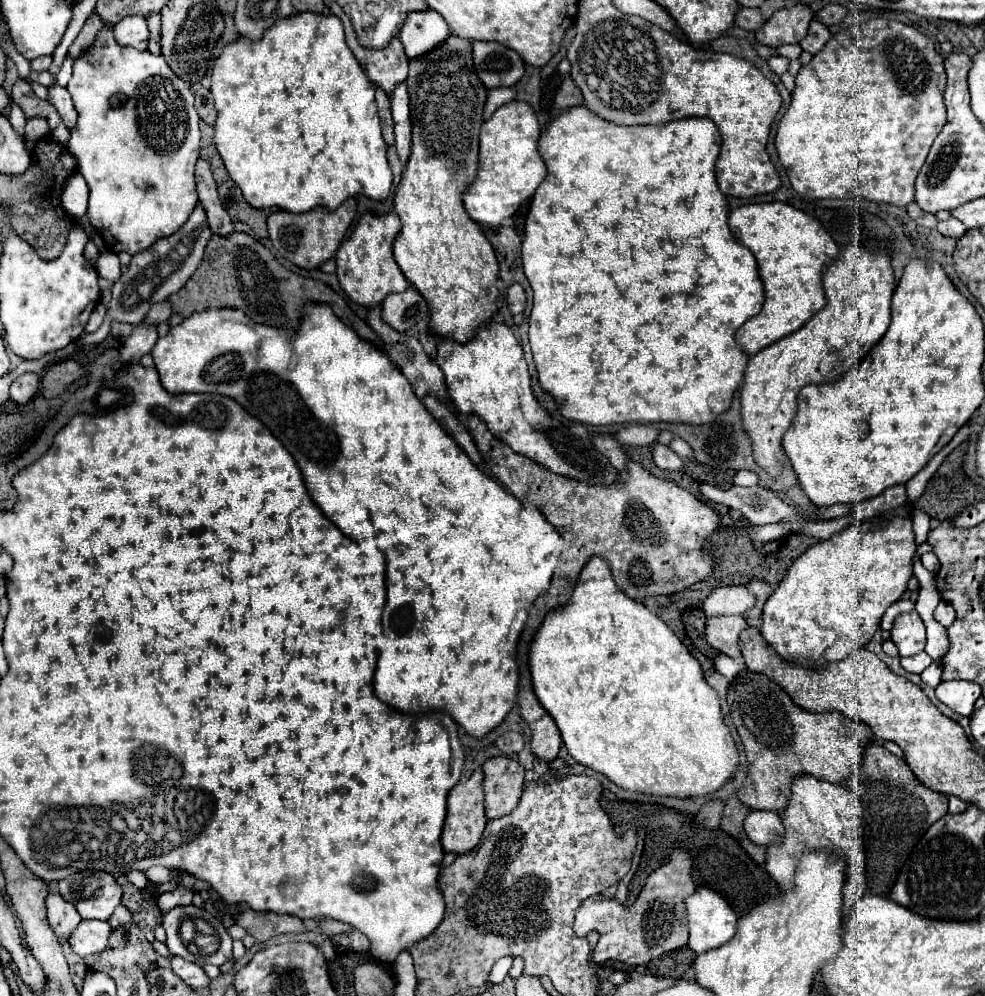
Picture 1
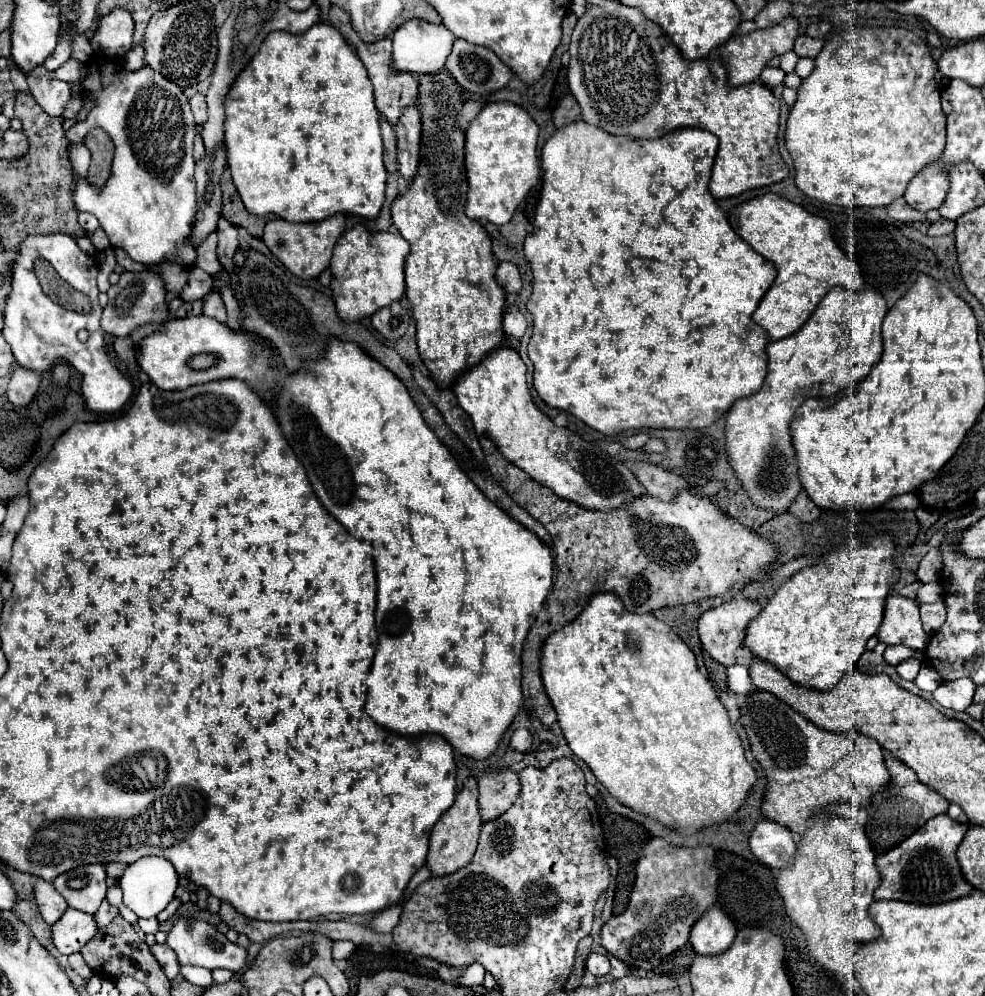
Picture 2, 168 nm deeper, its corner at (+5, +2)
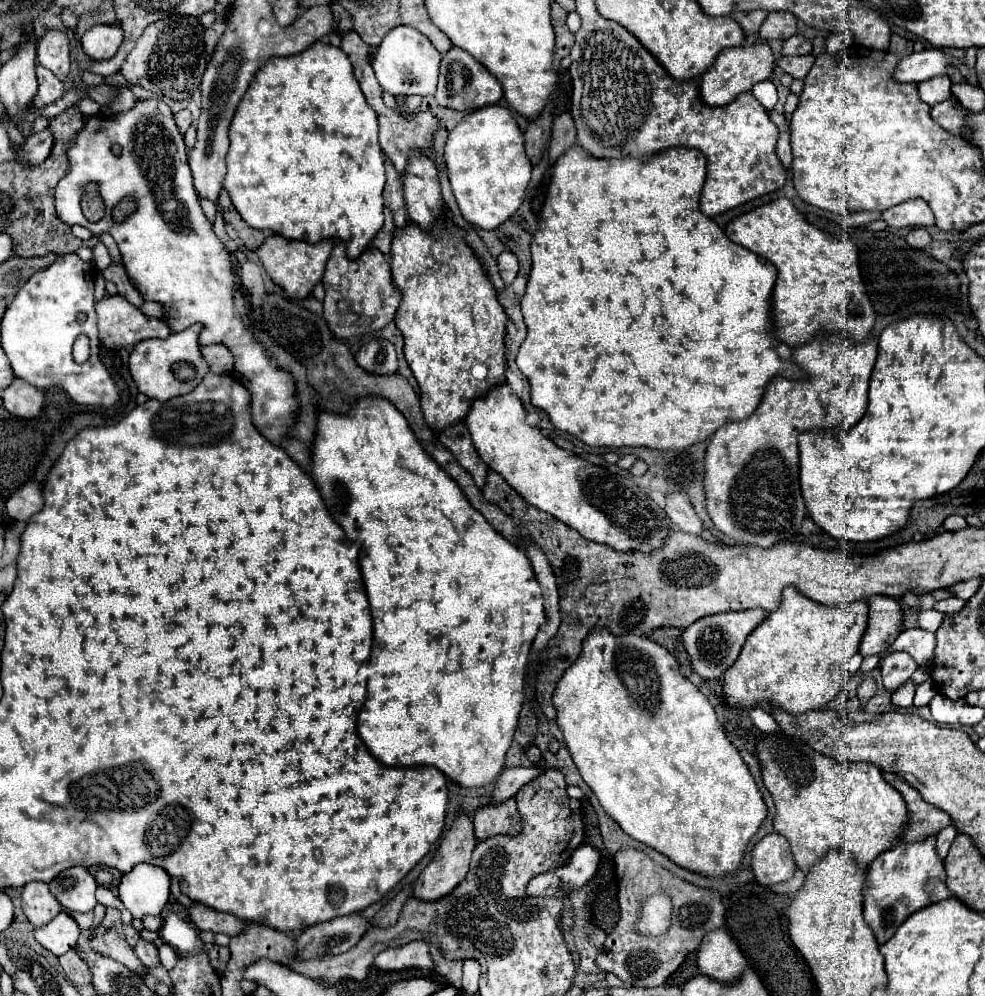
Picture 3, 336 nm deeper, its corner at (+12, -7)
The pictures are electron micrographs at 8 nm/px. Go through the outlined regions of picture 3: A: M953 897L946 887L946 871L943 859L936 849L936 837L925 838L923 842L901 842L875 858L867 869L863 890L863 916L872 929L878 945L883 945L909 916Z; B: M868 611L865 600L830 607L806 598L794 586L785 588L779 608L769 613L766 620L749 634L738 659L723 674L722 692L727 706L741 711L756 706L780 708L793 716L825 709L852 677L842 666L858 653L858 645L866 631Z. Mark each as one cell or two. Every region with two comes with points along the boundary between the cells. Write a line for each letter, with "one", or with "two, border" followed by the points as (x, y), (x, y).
A: one
B: one

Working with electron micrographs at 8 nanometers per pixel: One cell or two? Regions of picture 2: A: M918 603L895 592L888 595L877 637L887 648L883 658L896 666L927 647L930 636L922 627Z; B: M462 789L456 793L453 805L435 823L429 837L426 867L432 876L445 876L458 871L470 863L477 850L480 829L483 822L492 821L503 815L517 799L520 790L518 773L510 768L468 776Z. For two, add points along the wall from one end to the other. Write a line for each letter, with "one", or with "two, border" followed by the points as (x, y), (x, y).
A: two, border (888, 646), (905, 644), (917, 650)
B: two, border (477, 775), (477, 805), (480, 818), (484, 821)

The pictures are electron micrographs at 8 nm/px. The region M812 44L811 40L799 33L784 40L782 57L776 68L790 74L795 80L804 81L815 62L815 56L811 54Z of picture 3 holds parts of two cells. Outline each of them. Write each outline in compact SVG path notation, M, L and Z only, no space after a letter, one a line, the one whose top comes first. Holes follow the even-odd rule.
M796 33L791 38L784 40L782 46L782 57L802 56L812 52L812 42L802 34Z
M811 53L802 56L781 57L777 67L785 74L790 74L795 80L804 81L815 62L815 56Z

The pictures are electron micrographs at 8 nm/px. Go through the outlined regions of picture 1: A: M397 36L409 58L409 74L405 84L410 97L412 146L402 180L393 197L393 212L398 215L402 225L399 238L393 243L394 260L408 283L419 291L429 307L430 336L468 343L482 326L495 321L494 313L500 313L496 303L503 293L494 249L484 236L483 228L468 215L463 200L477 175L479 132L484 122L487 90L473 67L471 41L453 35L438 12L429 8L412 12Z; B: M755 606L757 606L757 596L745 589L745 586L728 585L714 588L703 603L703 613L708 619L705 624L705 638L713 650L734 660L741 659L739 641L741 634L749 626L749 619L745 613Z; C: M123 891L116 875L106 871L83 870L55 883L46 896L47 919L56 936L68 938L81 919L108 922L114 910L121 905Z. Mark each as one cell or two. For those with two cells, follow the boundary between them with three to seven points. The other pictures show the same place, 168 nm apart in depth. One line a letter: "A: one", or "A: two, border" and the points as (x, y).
A: two, border (452, 35), (433, 50), (409, 60)
B: two, border (744, 616), (742, 614), (722, 613), (712, 615), (708, 619)
C: two, border (55, 887), (73, 904), (82, 918)

